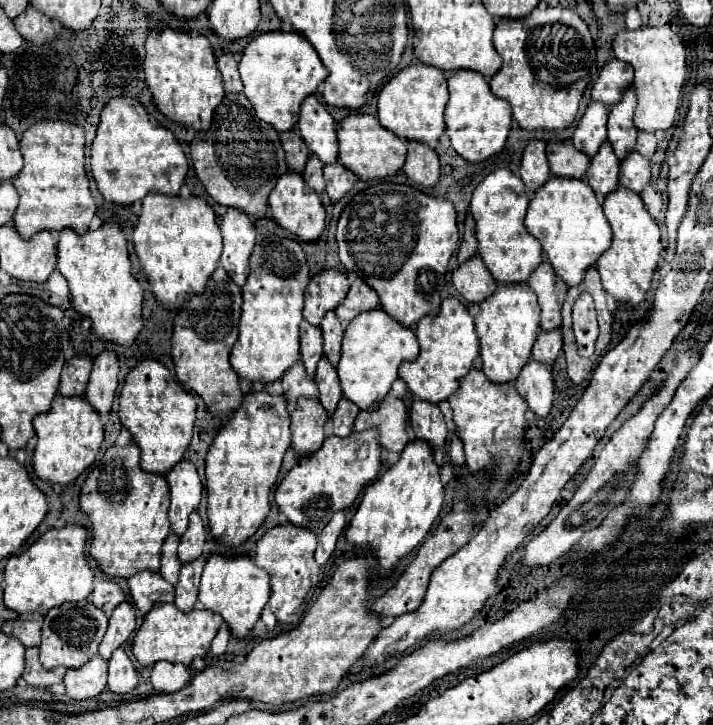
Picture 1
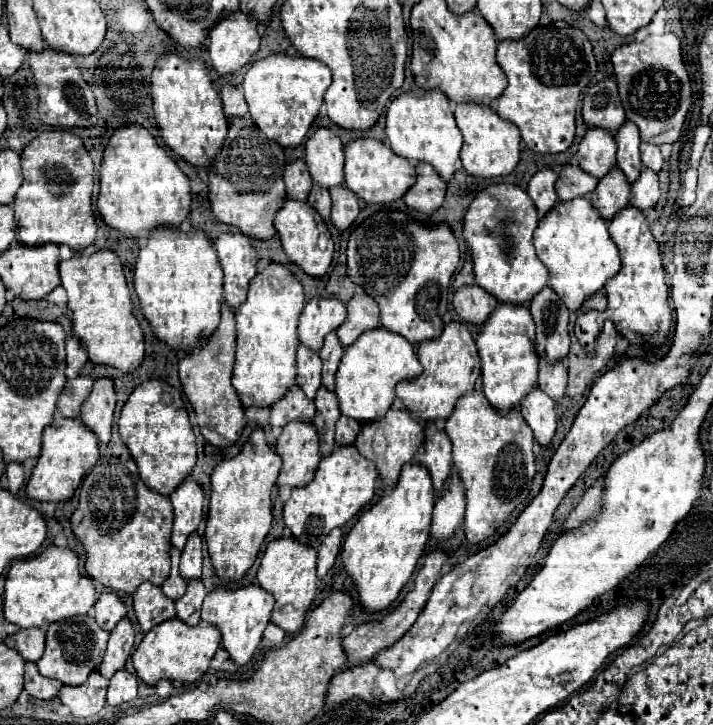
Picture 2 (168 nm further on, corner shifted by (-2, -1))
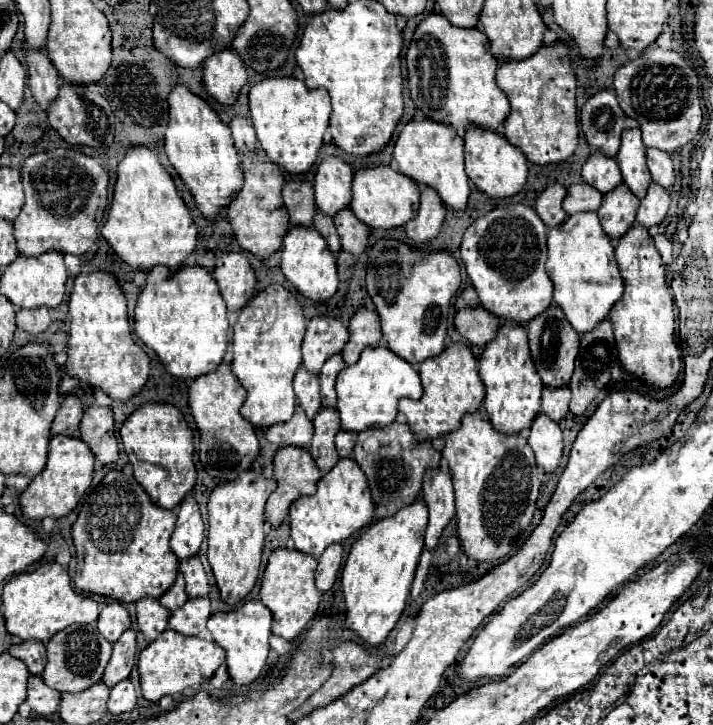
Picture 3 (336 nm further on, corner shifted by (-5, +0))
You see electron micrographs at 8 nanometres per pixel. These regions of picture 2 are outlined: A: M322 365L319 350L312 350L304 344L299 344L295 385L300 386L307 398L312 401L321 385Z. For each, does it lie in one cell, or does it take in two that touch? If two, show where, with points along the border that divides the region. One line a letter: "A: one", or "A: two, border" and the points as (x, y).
A: one

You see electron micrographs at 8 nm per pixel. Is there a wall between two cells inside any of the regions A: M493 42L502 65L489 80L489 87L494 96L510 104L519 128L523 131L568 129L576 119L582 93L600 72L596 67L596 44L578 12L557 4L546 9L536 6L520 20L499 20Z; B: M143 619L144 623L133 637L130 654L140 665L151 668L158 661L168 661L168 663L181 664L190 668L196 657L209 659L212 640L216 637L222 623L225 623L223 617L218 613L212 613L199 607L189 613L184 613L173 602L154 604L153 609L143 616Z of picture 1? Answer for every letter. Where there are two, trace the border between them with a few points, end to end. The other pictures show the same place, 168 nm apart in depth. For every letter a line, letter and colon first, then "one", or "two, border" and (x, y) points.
A: one
B: one

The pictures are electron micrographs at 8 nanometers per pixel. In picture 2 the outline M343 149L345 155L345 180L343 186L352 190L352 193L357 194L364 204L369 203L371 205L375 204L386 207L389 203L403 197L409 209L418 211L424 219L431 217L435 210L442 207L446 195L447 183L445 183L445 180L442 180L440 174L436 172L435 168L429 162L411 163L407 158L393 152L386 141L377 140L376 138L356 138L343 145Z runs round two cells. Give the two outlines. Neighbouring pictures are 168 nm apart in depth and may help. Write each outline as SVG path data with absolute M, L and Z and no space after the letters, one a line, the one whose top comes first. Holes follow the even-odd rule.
M356 138L343 145L345 180L343 186L358 195L362 202L381 207L403 197L415 182L415 163L399 156L389 148L386 141L376 138Z
M429 162L416 163L415 170L415 182L403 194L403 199L410 210L418 211L420 216L426 219L442 207L447 183Z

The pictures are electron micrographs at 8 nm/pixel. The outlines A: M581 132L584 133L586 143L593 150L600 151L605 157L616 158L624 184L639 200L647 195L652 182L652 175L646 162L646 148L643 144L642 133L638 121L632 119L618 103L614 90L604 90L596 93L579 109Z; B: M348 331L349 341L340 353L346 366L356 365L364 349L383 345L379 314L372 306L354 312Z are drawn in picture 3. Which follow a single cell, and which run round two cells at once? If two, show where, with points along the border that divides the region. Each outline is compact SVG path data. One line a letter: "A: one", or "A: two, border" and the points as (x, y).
A: two, border (639, 128), (628, 128), (621, 135), (616, 157)
B: one

